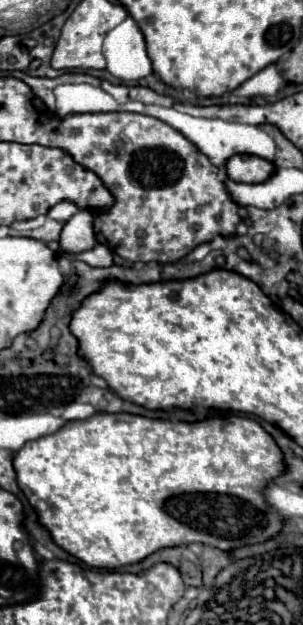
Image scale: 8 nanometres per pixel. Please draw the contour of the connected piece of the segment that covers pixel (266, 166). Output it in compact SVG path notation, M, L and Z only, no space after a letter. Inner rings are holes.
M236 154L226 162L226 174L234 182L264 182L272 174L272 170L274 166L268 160L248 154Z

